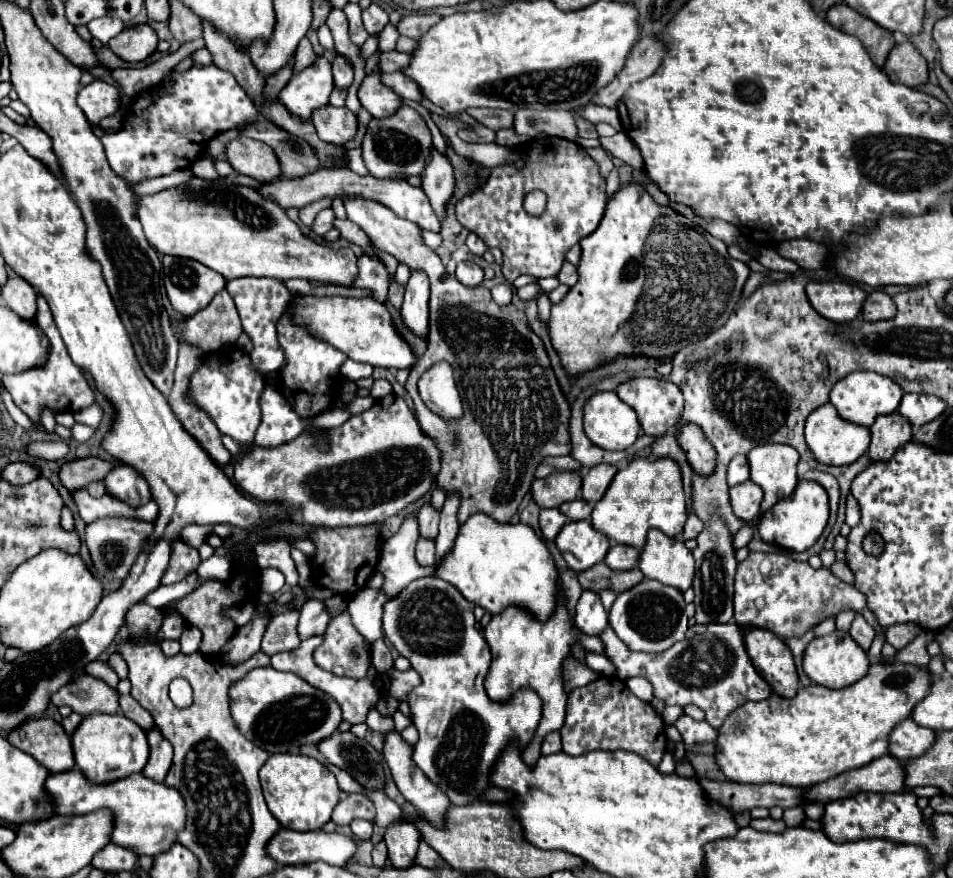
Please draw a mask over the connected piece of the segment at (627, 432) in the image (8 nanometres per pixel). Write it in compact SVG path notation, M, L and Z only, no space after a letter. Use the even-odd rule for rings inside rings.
M598 392L584 406L584 432L596 446L604 450L626 450L640 436L640 424L636 412L624 404L616 392Z

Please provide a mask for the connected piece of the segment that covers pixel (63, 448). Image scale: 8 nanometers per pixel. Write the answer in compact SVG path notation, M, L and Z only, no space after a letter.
M28 442L26 452L34 458L64 458L68 454L68 444L66 442L58 442L58 444L38 444L38 442Z

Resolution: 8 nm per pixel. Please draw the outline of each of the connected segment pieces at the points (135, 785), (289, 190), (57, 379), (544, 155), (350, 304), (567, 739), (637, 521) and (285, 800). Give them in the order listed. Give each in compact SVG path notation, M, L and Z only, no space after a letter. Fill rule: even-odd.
M72 768L68 772L50 774L44 782L44 792L58 816L88 814L100 808L108 808L114 814L114 830L110 842L136 854L156 856L166 852L172 842L176 842L176 832L184 828L184 800L180 792L176 792L176 788L156 784L154 780L146 780L144 774L130 774L122 780L94 784L84 776L82 770Z
M322 168L320 172L308 174L300 180L288 180L288 178L280 178L274 180L270 184L262 184L258 188L258 192L268 200L274 200L280 208L288 210L288 208L302 208L310 202L316 202L320 198L346 198L346 196L356 196L356 198L366 198L366 200L374 200L380 202L384 206L388 206L392 212L396 212L400 218L412 220L416 222L422 230L432 230L432 232L440 232L440 222L436 218L436 212L432 210L430 202L424 196L424 190L410 186L404 178L374 178L374 176L360 176L348 168Z
M38 294L36 304L38 304L38 308L36 308L34 322L48 336L48 342L50 342L48 358L46 358L46 362L42 366L28 368L28 370L18 372L18 374L4 374L2 384L12 394L14 404L32 420L32 424L38 426L40 424L40 414L46 408L52 410L54 414L60 414L60 412L78 412L82 408L92 406L94 404L94 388L86 380L84 370L70 360L70 356L66 352L66 346L64 346L62 338L60 338L60 332L58 332L58 328L54 324L52 312L50 312L50 308L48 308L48 304L46 304L42 294Z
M554 136L552 138L536 138L536 140L530 140L528 144L524 144L520 148L520 152L522 152L522 160L524 160L524 166L520 170L514 164L502 164L490 172L484 186L476 188L472 194L466 194L464 198L460 198L456 202L456 220L464 228L468 228L476 236L480 236L488 248L502 250L502 254L504 254L502 274L508 282L514 282L520 274L528 274L534 278L556 276L562 268L566 252L574 244L578 244L578 240L582 236L588 236L594 232L594 228L598 228L598 224L604 216L606 204L608 204L606 180L602 178L598 164L588 156L588 152L580 144L576 144L572 140L564 140L564 138L554 138ZM532 190L542 190L548 196L546 212L542 216L530 216L522 206L524 196Z
M294 294L284 314L288 314L296 326L304 326L312 338L328 342L354 362L368 362L382 368L412 368L416 364L414 352L392 326L386 304L372 298Z
M600 676L598 680L570 692L566 720L560 734L562 750L570 756L582 756L590 750L630 750L654 766L660 764L668 742L662 716L650 702L634 696L624 680L614 676Z
M636 458L618 470L604 498L594 506L592 526L600 528L612 544L626 544L638 550L646 544L650 528L658 528L668 536L682 534L686 524L686 496L678 464L664 458Z
M272 754L260 768L260 784L268 810L276 816L280 826L288 830L320 830L330 822L332 810L340 800L340 788L334 774L318 760L300 754Z

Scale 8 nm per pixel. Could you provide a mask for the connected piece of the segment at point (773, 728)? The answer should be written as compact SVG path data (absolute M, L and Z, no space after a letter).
M876 664L870 666L868 674L854 682L852 686L830 690L826 686L810 684L798 688L794 698L782 698L770 694L768 700L748 702L730 712L724 724L718 728L716 738L716 764L724 772L726 780L740 784L784 784L794 788L806 788L828 778L834 778L846 770L854 770L870 764L872 760L888 754L888 732L900 722L906 720L920 702L932 678L926 668L912 664Z

